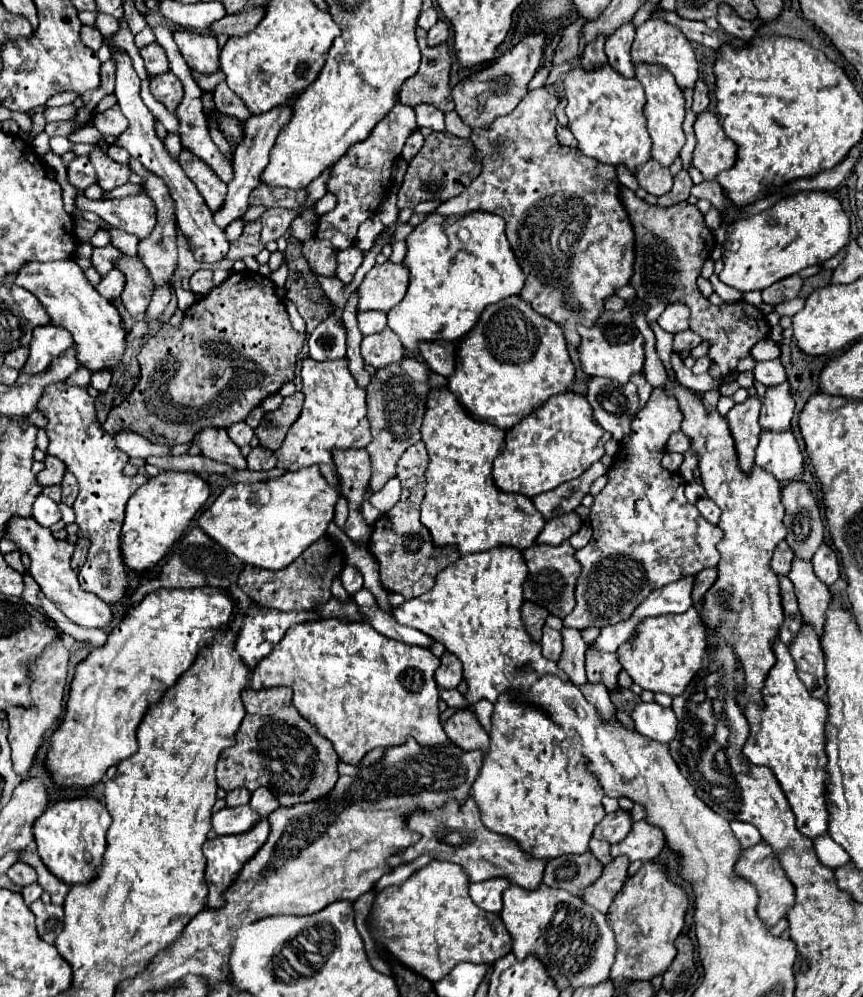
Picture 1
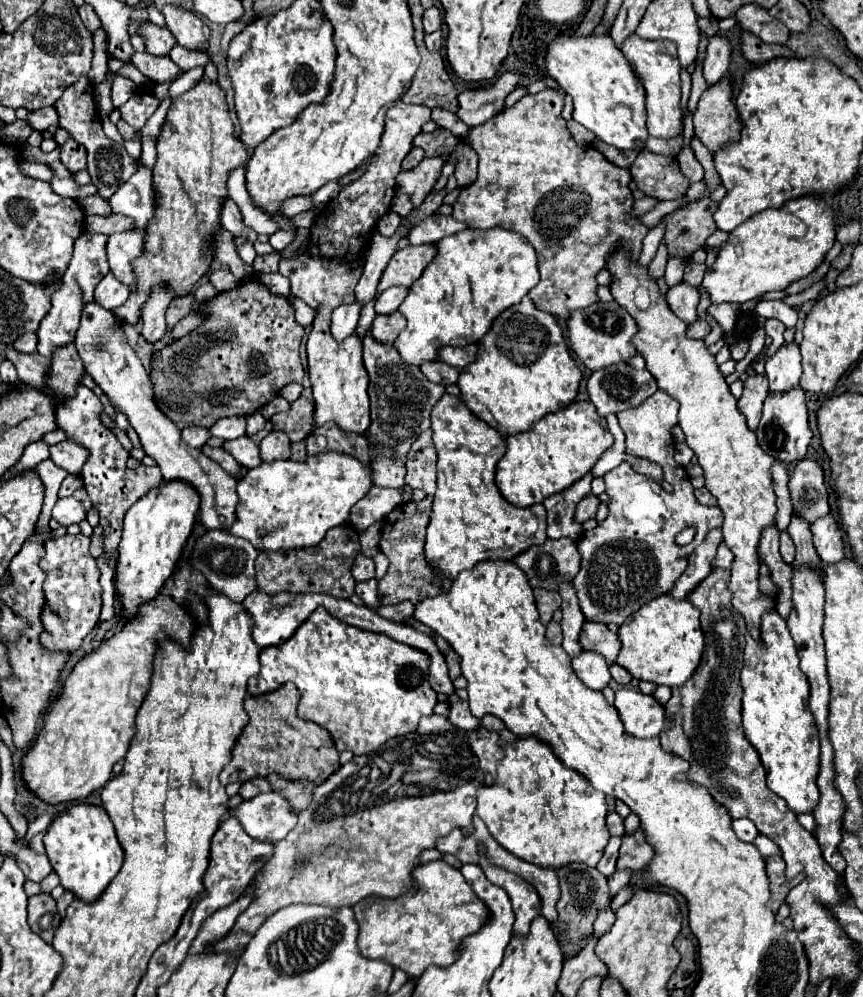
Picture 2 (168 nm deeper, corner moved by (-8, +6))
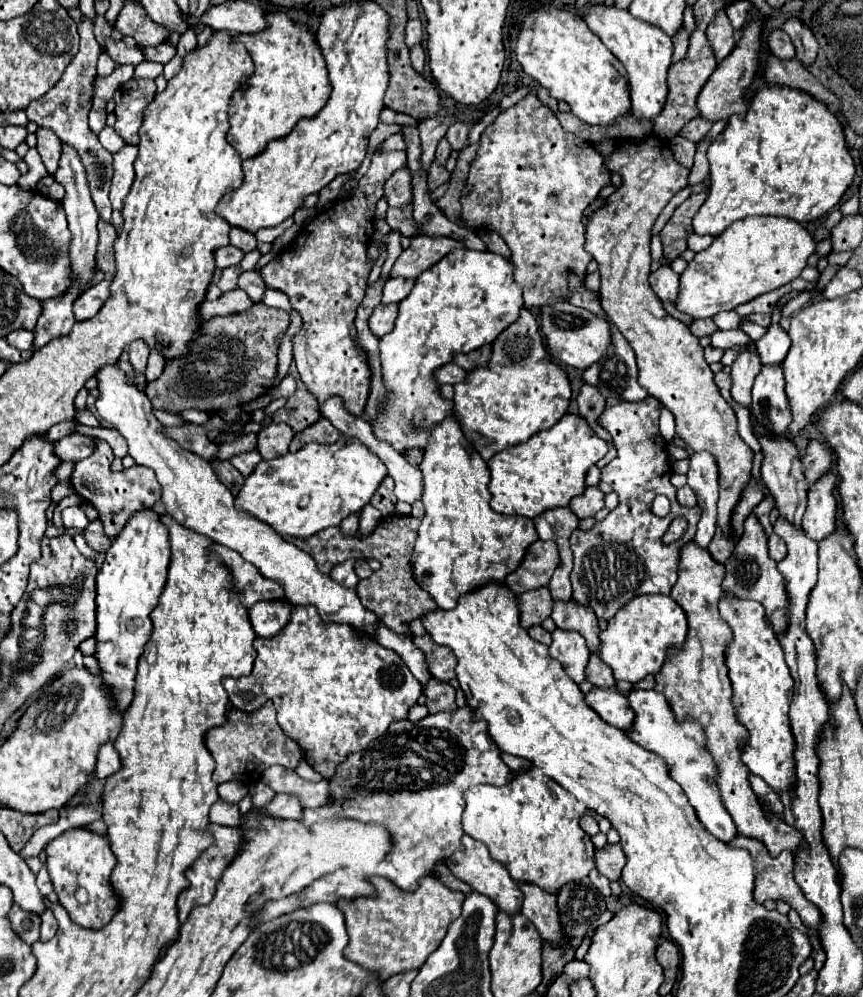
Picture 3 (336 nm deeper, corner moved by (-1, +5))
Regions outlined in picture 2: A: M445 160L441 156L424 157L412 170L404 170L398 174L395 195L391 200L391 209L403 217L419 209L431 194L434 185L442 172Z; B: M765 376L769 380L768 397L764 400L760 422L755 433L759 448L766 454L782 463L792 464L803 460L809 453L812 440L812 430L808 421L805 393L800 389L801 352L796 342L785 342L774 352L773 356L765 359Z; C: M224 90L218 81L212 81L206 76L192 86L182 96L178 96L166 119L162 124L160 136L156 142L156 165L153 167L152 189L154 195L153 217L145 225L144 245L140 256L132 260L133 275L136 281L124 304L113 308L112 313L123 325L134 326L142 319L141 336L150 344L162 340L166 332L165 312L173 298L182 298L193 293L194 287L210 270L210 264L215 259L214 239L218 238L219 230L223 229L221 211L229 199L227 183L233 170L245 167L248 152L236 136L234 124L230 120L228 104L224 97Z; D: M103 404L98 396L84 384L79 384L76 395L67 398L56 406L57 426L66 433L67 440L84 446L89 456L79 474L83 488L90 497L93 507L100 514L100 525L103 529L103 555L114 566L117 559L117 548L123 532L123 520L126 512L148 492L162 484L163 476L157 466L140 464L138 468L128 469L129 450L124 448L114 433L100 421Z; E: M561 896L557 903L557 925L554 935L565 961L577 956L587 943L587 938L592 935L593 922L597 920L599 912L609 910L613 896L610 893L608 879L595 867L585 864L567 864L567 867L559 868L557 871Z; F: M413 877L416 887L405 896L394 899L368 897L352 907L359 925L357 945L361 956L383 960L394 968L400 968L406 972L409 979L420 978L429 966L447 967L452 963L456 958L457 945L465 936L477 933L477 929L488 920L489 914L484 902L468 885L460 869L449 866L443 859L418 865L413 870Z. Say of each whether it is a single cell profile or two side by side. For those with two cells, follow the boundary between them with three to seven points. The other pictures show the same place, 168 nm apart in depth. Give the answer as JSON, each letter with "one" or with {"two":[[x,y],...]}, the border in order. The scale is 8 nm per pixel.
{"A":{"two":[[395,193],[404,192],[409,197],[413,210]]},"B":{"two":[[799,387],[786,391],[769,391]]},"C":{"two":[[173,297],[163,286],[158,286],[145,300],[141,317]]},"D":"one","E":"one","F":"one"}

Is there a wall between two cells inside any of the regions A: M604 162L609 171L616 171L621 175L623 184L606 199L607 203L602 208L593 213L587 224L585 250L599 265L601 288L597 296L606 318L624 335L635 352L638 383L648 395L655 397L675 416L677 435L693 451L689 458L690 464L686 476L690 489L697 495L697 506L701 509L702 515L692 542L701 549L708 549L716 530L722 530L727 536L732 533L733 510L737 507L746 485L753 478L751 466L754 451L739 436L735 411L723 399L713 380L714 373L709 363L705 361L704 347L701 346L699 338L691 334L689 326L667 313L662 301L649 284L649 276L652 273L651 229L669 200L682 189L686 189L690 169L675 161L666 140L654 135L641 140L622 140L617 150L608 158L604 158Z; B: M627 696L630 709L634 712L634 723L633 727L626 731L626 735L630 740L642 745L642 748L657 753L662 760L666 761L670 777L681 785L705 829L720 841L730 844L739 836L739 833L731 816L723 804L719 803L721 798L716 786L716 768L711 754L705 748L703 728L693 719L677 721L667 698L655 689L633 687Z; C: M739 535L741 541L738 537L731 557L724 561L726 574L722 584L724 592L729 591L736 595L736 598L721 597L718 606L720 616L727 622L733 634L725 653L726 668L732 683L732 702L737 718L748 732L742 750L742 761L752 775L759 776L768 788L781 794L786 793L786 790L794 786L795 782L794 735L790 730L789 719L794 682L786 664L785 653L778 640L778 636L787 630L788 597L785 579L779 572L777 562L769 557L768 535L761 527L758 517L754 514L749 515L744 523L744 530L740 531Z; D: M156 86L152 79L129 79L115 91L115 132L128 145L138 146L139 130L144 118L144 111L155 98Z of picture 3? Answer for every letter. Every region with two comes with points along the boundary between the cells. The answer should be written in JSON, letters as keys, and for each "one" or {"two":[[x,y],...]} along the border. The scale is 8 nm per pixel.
{"A":{"two":[[693,453],[705,450],[716,464],[718,485],[716,524],[719,528]]},"B":"one","C":{"two":[[736,598],[740,597],[757,601],[764,609],[766,620],[777,636]]},"D":"one"}

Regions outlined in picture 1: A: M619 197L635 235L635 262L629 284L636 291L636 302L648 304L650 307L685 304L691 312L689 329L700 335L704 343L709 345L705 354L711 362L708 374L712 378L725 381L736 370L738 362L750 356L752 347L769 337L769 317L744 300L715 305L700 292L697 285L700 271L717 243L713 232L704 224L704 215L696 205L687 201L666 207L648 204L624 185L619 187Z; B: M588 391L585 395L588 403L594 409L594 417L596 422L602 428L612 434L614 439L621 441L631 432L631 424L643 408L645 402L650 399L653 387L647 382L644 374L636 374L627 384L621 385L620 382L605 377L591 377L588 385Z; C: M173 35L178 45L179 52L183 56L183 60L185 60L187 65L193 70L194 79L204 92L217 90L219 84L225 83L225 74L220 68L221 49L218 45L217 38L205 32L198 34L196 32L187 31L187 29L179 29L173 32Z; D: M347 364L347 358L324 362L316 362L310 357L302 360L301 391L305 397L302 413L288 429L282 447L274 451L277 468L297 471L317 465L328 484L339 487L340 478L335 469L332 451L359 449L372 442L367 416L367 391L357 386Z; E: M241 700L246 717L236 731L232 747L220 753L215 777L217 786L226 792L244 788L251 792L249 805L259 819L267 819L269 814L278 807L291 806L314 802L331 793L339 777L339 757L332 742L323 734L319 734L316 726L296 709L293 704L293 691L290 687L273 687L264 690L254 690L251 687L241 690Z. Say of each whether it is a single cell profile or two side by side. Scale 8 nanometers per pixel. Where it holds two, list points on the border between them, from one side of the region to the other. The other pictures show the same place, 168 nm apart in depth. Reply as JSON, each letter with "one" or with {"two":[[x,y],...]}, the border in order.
{"A":"one","B":"one","C":{"two":[[220,69],[208,74],[193,72]]},"D":"one","E":{"two":[[251,793],[258,787],[265,787],[275,798],[279,806]]}}

